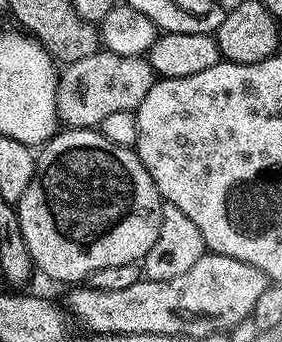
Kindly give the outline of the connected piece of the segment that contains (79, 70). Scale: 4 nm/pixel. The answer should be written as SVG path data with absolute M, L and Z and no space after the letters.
M100 49L85 60L66 63L58 75L57 116L64 127L77 130L97 128L105 116L113 112L138 110L141 100L149 96L149 88L157 80L155 69L143 56L117 56Z

